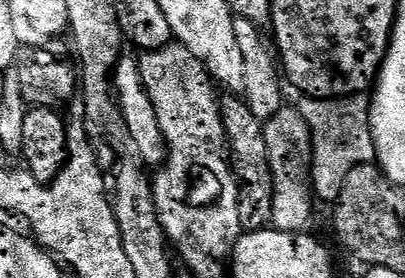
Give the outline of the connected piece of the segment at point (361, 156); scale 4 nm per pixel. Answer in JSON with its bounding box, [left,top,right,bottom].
[299,94,377,204]

